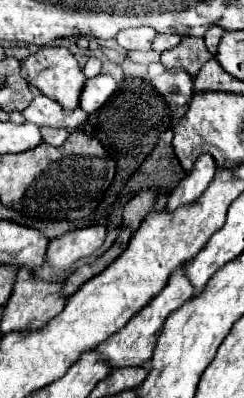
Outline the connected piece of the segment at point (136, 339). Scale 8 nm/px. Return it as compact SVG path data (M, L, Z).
M181 270L181 274L173 274L173 278L169 278L169 286L165 286L165 290L161 290L161 294L157 298L153 298L153 302L149 302L147 306L143 306L127 324L123 330L119 330L113 338L105 340L101 346L95 348L95 352L103 354L103 360L111 366L111 368L123 368L123 366L143 366L151 354L153 354L153 346L157 340L157 334L161 332L163 322L167 320L167 316L177 310L177 306L185 304L189 300L189 294L193 294L193 288L189 286L189 282L185 282L185 270Z

